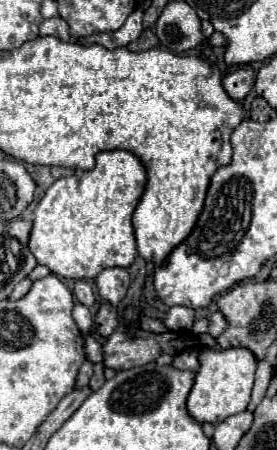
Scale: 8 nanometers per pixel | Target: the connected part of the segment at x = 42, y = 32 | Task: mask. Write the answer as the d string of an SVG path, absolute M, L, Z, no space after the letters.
M49 18L49 20L43 20L39 24L39 36L57 36L59 40L67 42L71 36L69 36L69 24L63 20L63 18Z

